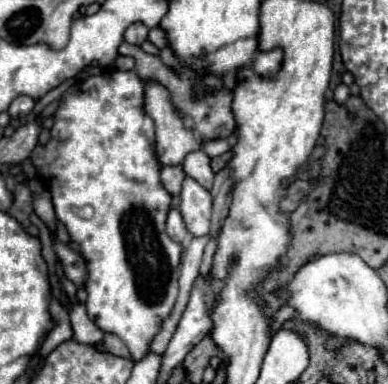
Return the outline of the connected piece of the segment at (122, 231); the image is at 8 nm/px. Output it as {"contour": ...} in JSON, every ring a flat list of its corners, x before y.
{"contour":[[135,70,93,74,69,86,55,112,49,142,35,146,29,156,37,174,49,182,57,220,65,224,87,262,87,316,103,332,117,334,127,344,133,360,141,360,147,354,149,342,177,300,177,268,183,252,183,246,165,232,171,194,161,182,161,164,155,156,155,128,143,108,143,88,145,84]]}

